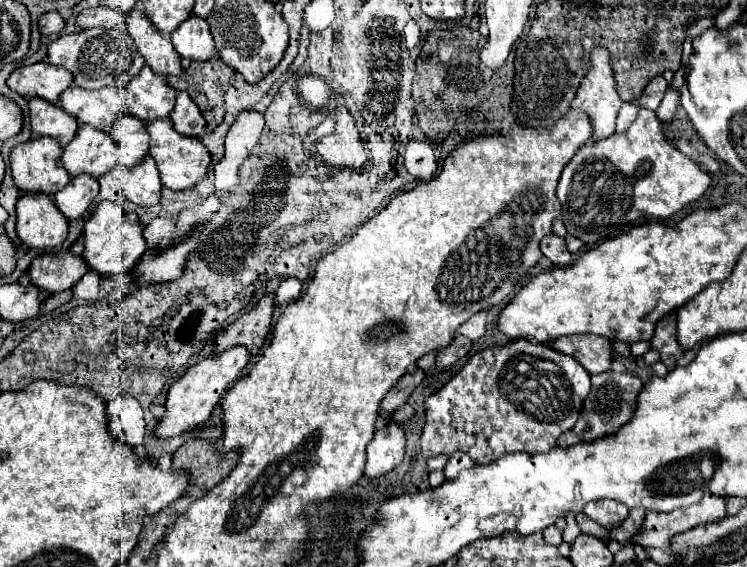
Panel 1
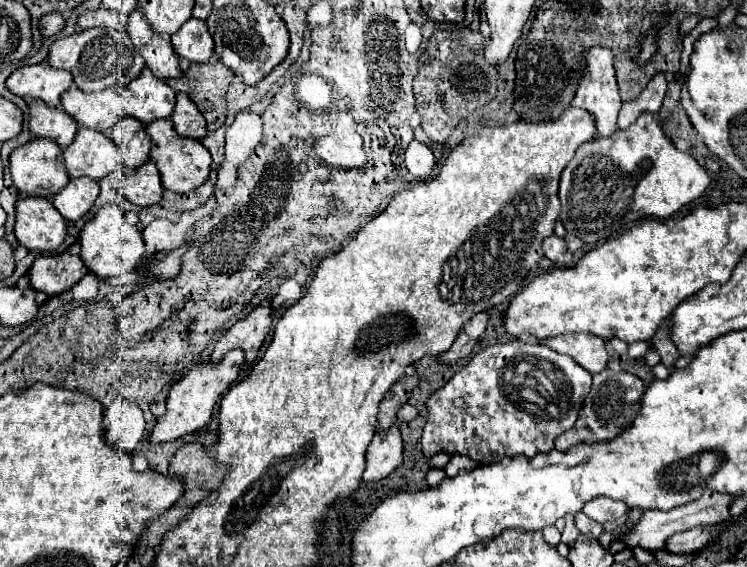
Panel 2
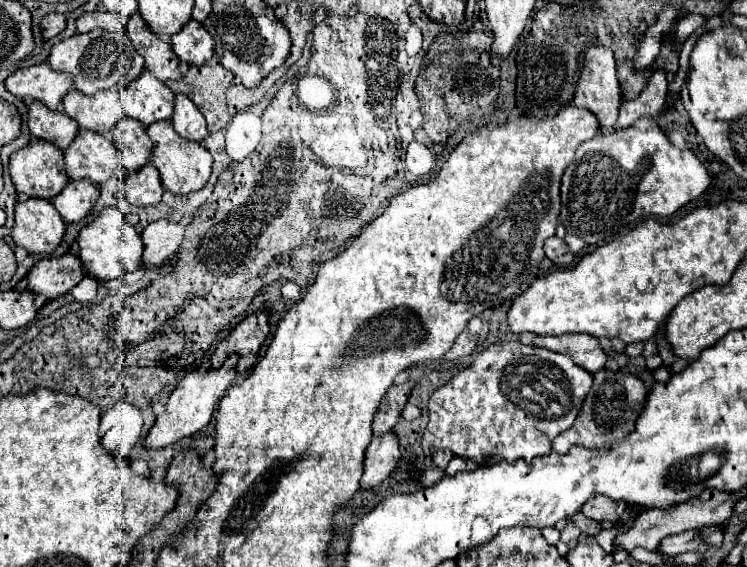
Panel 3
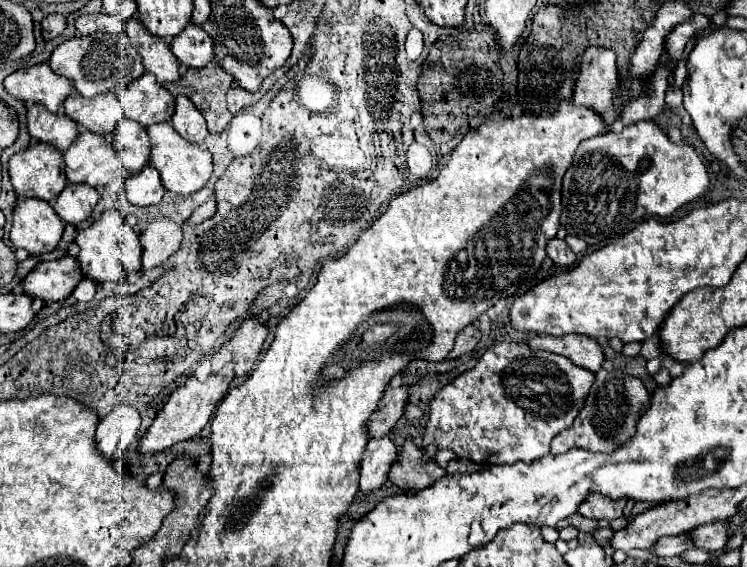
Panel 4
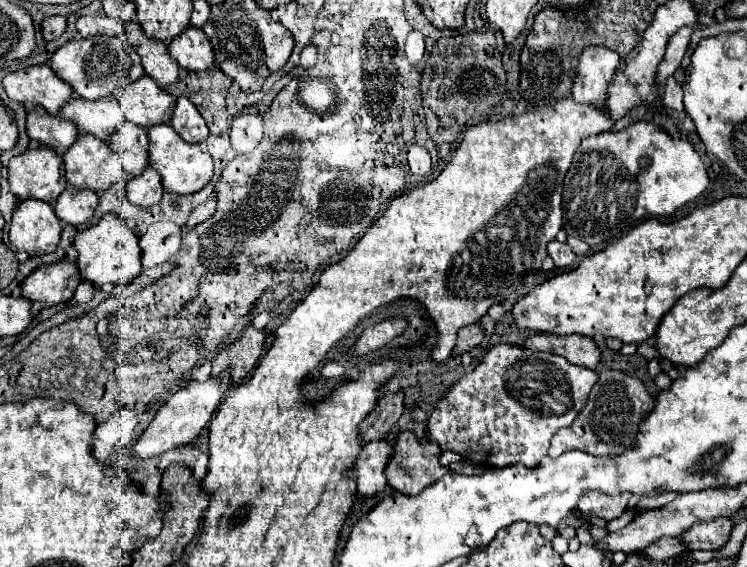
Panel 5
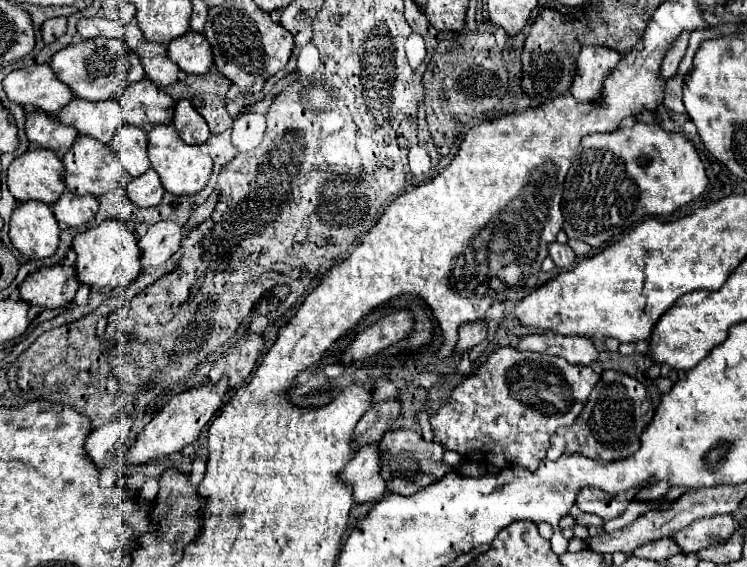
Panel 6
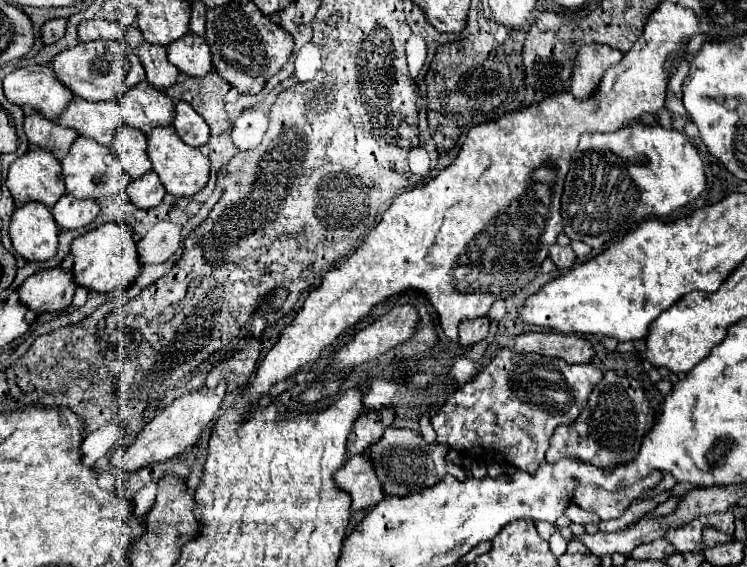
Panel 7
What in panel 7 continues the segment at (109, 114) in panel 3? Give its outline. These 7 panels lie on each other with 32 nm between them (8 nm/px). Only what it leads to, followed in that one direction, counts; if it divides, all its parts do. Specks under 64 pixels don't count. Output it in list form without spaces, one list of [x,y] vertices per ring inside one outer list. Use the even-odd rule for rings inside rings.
[[[74,98],[58,116],[58,124],[70,126],[80,136],[88,136],[104,146],[110,146],[116,130],[122,124],[120,104],[116,100],[88,102],[82,98]]]

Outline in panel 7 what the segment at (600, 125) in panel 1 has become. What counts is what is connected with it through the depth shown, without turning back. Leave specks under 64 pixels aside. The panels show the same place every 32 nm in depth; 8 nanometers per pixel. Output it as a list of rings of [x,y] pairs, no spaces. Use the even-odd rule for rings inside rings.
[[[598,44],[582,46],[580,54],[576,56],[570,92],[578,100],[588,100],[588,96],[594,96],[604,72],[610,66],[618,64],[620,58],[622,58],[620,50],[614,50],[608,46],[598,46]]]

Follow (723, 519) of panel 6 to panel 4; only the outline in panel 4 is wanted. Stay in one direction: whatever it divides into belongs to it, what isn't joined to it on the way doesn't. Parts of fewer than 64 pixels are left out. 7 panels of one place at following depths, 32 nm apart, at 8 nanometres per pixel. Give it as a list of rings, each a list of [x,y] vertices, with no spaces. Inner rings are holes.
[[[716,522],[716,524],[702,524],[700,528],[694,528],[690,532],[692,540],[696,540],[696,548],[706,550],[718,550],[726,544],[728,538],[728,524]]]

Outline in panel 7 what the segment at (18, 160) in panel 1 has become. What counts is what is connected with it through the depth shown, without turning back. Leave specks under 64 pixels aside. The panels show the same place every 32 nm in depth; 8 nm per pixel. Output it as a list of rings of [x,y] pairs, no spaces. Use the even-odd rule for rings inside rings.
[[[32,148],[26,154],[22,154],[20,158],[16,158],[10,164],[8,170],[8,178],[6,178],[6,186],[12,194],[12,198],[18,204],[26,204],[26,202],[42,202],[46,206],[56,204],[56,200],[66,192],[64,186],[64,178],[62,178],[62,166],[60,160],[56,160],[56,156],[48,150],[42,148]]]

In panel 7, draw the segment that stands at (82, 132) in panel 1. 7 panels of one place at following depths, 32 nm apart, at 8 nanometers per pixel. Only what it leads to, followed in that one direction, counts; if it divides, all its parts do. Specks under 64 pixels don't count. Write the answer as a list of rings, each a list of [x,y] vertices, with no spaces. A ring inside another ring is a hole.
[[[78,136],[70,152],[64,156],[62,176],[68,194],[76,198],[94,198],[94,200],[120,192],[122,186],[130,182],[130,176],[124,172],[124,168],[120,168],[120,160],[116,160],[116,154],[108,146],[98,144],[96,140],[90,140],[86,136]]]

